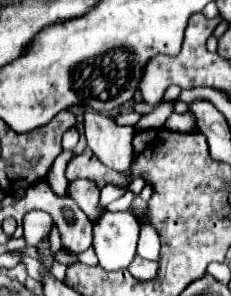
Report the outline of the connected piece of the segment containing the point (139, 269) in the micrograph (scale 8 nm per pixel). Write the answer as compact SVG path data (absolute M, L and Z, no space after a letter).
M136 255L131 266L128 267L128 271L137 280L151 280L155 274L157 274L157 262L149 262L149 260L141 258Z

